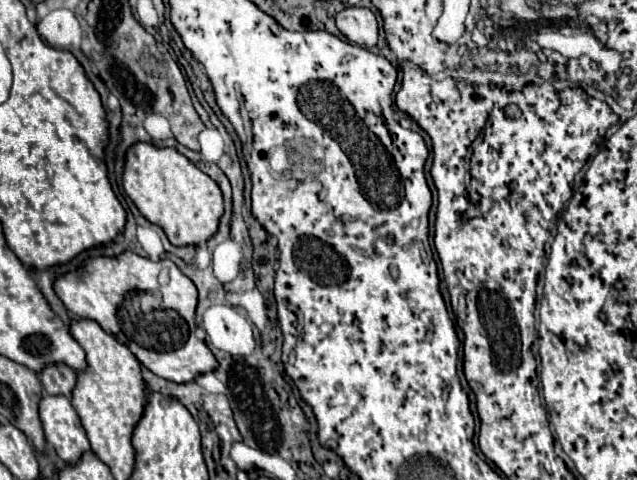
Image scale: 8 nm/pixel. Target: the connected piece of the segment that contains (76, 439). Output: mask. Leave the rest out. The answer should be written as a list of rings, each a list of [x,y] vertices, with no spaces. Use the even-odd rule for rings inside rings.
[[[45,394],[39,402],[39,416],[47,442],[67,464],[75,464],[85,450],[91,450],[81,420],[67,396]]]

